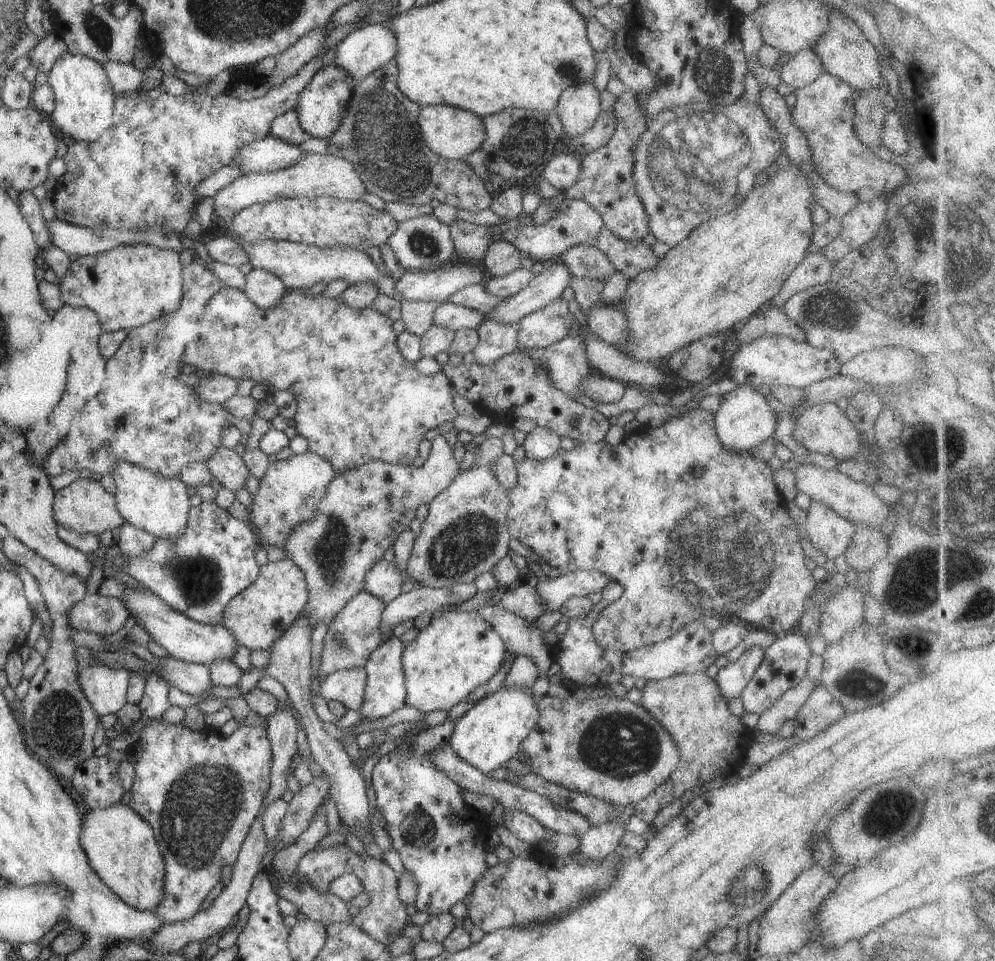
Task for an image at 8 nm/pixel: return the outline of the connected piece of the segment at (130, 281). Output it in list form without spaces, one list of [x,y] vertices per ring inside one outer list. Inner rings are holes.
[[[150,244],[118,245],[112,250],[79,257],[70,264],[64,278],[59,281],[59,287],[65,304],[89,308],[96,312],[102,331],[112,332],[122,329],[129,331],[156,317],[170,314],[181,305],[183,297],[182,269],[180,253],[176,250],[156,248]]]

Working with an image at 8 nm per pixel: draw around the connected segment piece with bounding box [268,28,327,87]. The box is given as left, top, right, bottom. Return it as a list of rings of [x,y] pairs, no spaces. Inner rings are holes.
[[[326,28],[304,34],[300,40],[296,41],[296,44],[276,57],[276,66],[274,72],[268,77],[268,84],[274,87],[282,84],[286,78],[294,76],[304,64],[318,55],[326,37]]]

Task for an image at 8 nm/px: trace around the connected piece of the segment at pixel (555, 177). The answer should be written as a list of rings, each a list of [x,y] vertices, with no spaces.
[[[558,149],[545,167],[541,170],[541,178],[545,178],[555,188],[565,191],[574,186],[580,178],[581,162],[574,157],[573,153],[562,153]]]

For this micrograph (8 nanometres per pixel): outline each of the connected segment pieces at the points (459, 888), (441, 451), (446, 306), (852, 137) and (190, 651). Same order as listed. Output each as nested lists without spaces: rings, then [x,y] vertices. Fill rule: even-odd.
[[[446,721],[442,725],[431,727],[420,734],[412,735],[410,746],[406,750],[390,751],[383,756],[372,771],[372,786],[375,790],[376,800],[373,803],[384,819],[384,828],[393,840],[394,850],[398,850],[405,870],[412,872],[417,882],[416,906],[424,914],[436,915],[449,912],[450,908],[460,900],[466,899],[466,894],[472,890],[476,880],[488,870],[486,863],[486,836],[480,832],[478,824],[474,822],[470,810],[464,802],[464,792],[442,770],[438,770],[428,754],[451,744],[451,736],[456,721]]]
[[[431,434],[431,451],[423,466],[392,464],[384,460],[370,460],[366,464],[338,473],[326,488],[324,498],[318,504],[316,516],[312,520],[301,522],[292,528],[286,536],[286,544],[280,549],[286,557],[292,559],[305,574],[309,597],[304,606],[304,618],[312,629],[318,624],[330,626],[336,614],[346,606],[352,596],[364,589],[364,578],[368,570],[383,559],[384,552],[396,542],[402,530],[410,526],[416,516],[416,510],[422,504],[430,504],[437,494],[448,488],[459,471],[459,463],[454,458],[453,447],[444,435]]]
[[[445,302],[434,310],[434,325],[454,332],[460,329],[477,329],[483,323],[484,315],[460,304]]]
[[[823,72],[812,84],[798,88],[795,95],[797,100],[791,108],[792,120],[805,134],[813,164],[821,179],[840,192],[856,193],[862,187],[868,187],[882,196],[888,195],[892,190],[892,163],[876,157],[856,136],[856,92],[853,88],[838,76]]]
[[[126,586],[120,600],[124,602],[129,614],[136,618],[137,624],[145,628],[146,632],[150,634],[152,640],[160,644],[168,654],[176,659],[209,666],[218,658],[231,660],[234,656],[234,650],[239,646],[236,635],[228,632],[223,624],[207,625],[189,619],[180,612],[176,612],[174,608],[170,608],[164,600],[160,600],[149,589],[135,589]]]

